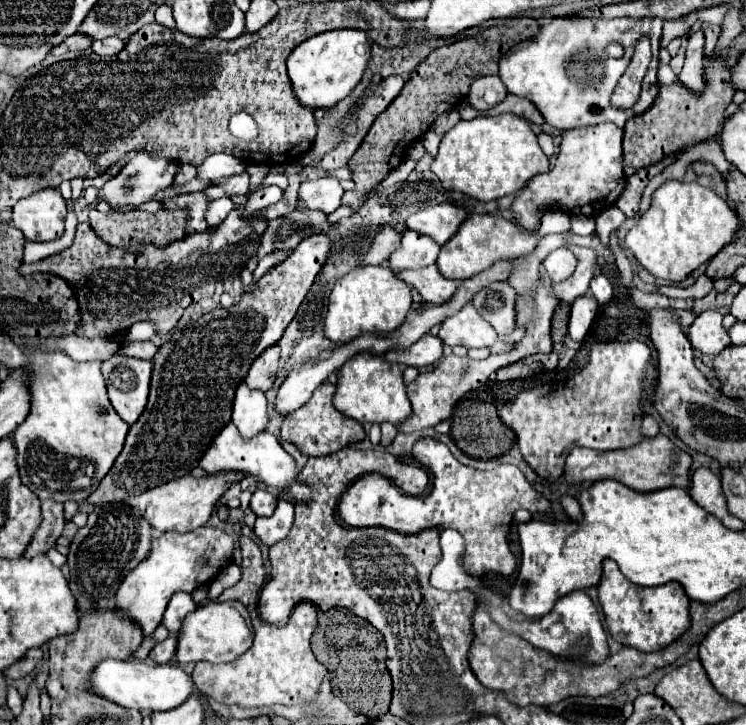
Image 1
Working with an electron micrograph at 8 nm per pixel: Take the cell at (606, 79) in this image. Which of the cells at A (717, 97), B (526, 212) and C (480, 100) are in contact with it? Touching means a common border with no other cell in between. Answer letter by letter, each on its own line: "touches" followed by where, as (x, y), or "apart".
A: touches (632, 117)
B: touches (581, 126)
C: touches (503, 84)

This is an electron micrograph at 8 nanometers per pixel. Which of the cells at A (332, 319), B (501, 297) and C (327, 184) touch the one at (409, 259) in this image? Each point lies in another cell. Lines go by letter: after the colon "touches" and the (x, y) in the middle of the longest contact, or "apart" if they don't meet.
A: touches (391, 269)
B: apart
C: apart

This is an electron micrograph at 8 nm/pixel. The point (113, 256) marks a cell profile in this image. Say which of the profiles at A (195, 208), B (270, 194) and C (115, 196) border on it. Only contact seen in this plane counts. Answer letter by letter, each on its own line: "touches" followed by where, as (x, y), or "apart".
A: touches (198, 232)
B: touches (246, 219)
C: apart

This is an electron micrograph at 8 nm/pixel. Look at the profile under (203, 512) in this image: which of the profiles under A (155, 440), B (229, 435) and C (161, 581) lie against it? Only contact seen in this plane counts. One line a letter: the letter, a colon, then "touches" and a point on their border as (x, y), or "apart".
A: touches (156, 486)
B: touches (226, 471)
C: touches (184, 532)

